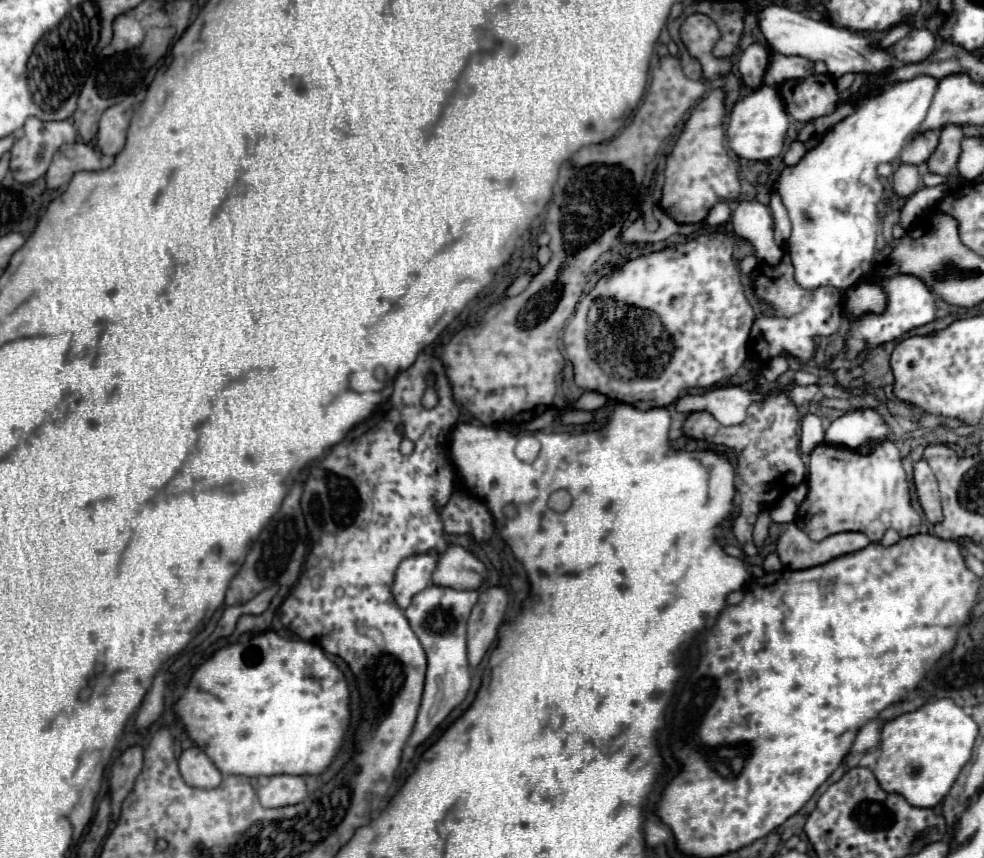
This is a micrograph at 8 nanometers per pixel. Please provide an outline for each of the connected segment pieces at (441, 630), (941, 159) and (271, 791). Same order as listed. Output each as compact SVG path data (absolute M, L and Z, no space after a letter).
M428 586L412 598L412 604L404 612L404 616L410 622L410 628L418 636L428 656L428 672L426 672L426 686L424 686L418 720L404 748L400 770L408 766L416 746L424 742L436 730L436 726L452 712L452 708L456 708L464 700L470 688L470 664L466 658L466 622L476 600L478 600L478 590L454 590L454 588L442 588L442 586Z
M946 124L940 130L940 138L938 138L938 146L932 152L932 156L926 160L928 172L932 174L940 174L944 178L952 176L960 158L960 140L964 138L962 130L954 124Z
M270 776L268 784L258 788L258 798L264 808L300 804L306 798L306 784L302 776Z

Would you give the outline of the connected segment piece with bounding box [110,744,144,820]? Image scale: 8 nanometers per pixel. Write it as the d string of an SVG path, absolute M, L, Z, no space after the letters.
M130 746L112 766L112 778L110 778L110 794L112 794L112 820L120 818L120 808L124 798L134 786L136 776L142 770L142 758L144 750L142 746Z

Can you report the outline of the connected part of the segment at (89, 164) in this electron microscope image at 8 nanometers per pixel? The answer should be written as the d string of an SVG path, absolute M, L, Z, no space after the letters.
M84 142L66 144L56 152L46 172L46 186L58 188L62 184L68 184L70 178L80 170L100 170L100 158L96 150Z

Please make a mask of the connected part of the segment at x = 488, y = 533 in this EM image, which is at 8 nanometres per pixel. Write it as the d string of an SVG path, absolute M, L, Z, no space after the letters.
M456 488L446 506L440 508L448 534L472 534L476 542L488 542L494 534L494 518L484 502L476 502L464 488Z

